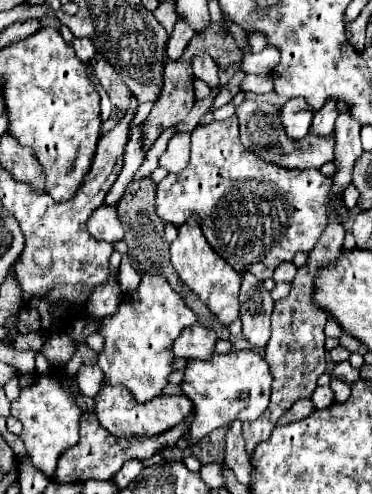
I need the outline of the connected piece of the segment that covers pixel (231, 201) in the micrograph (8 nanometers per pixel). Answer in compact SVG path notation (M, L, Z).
M238 117L198 125L192 131L192 157L188 167L184 173L166 175L158 183L156 191L156 213L162 221L182 225L190 217L198 219L212 249L216 249L216 253L224 257L238 273L250 271L260 281L270 279L274 269L284 261L292 261L296 253L312 251L312 245L320 241L324 229L328 227L328 217L332 215L328 205L336 205L336 215L340 221L348 221L350 209L344 205L342 193L340 201L332 197L332 177L322 175L318 169L284 169L262 161L242 145Z

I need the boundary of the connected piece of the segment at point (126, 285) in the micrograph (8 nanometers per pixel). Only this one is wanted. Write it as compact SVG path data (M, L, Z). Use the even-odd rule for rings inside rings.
M122 255L122 263L120 263L120 289L124 293L134 293L138 289L140 283L140 275L132 269L128 255Z

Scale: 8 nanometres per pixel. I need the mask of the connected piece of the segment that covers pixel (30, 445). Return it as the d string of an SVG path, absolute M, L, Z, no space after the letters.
M54 369L50 377L38 377L38 381L32 387L22 389L18 401L12 403L12 417L24 425L20 437L28 449L28 457L32 459L34 467L38 467L48 477L54 473L62 451L78 443L82 414L72 399L72 389L60 381L58 373L60 371Z

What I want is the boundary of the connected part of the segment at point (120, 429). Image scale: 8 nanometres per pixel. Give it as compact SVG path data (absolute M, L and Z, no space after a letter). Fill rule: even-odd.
M108 383L100 385L98 395L94 397L94 413L104 429L108 429L116 437L132 437L132 435L160 435L170 427L184 421L184 417L192 411L192 401L186 395L160 395L148 403L138 403L132 393L124 387L112 387Z

